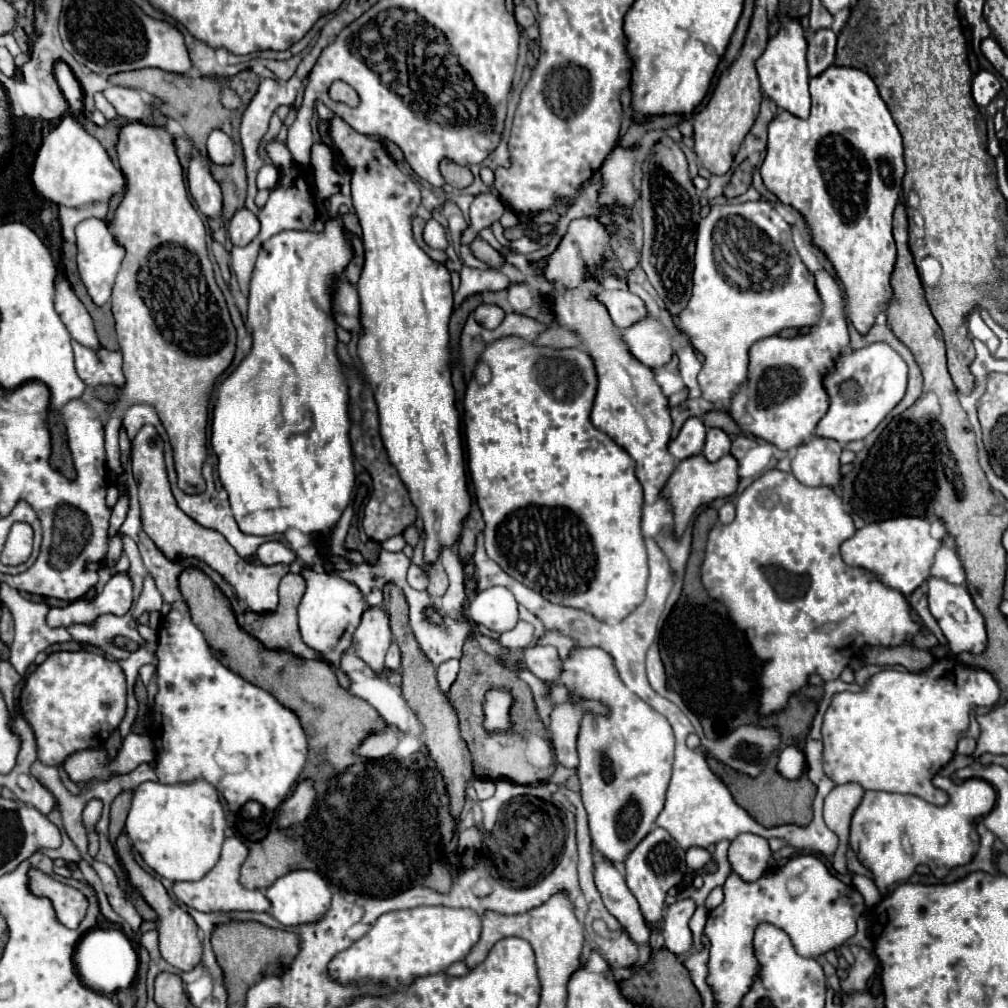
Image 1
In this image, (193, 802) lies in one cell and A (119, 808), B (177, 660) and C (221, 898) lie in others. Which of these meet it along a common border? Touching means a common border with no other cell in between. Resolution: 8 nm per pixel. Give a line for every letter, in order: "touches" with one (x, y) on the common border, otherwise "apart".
A: touches (130, 805)
B: touches (196, 779)
C: touches (208, 871)

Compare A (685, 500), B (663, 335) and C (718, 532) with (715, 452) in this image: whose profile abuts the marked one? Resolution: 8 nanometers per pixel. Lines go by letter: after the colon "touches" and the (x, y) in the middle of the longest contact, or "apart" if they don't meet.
A: touches (713, 462)
B: apart
C: apart

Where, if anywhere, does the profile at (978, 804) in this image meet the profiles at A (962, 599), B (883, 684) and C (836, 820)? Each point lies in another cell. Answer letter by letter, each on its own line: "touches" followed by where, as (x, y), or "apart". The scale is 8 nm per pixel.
A: apart
B: touches (916, 794)
C: touches (851, 818)

